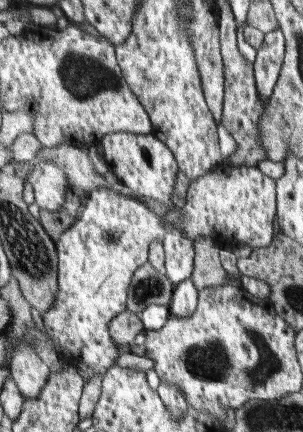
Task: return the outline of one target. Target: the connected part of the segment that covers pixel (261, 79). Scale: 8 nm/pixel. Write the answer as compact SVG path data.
M280 30L265 33L262 47L258 47L253 66L255 68L256 87L259 88L263 104L269 101L270 95L279 77L285 57L285 36Z

